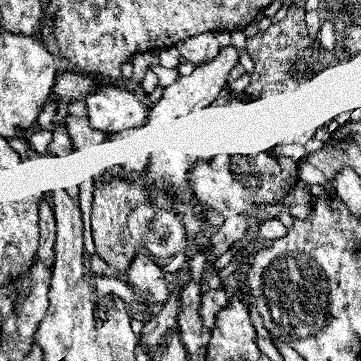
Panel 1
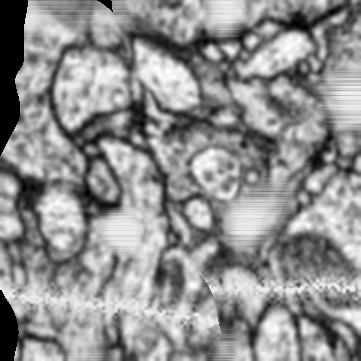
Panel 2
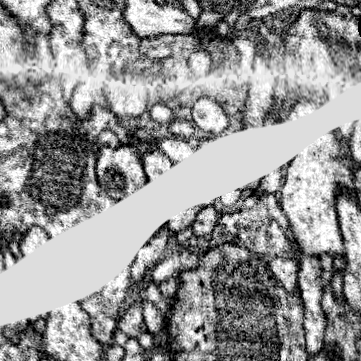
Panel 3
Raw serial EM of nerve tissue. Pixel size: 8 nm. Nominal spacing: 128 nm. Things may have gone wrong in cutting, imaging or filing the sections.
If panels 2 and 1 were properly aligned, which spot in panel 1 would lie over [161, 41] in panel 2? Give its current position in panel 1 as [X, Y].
[94, 49]

